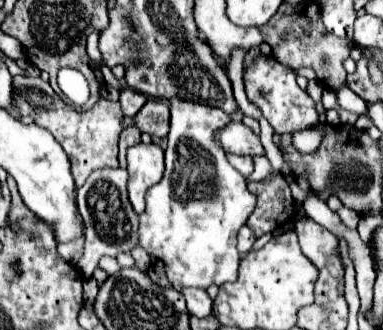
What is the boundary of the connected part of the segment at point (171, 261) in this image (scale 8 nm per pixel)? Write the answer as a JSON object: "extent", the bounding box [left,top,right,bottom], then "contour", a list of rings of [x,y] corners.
{"extent":[139,100,255,290],"contour":[[[169,100],[171,104],[171,130],[165,150],[165,174],[147,192],[147,208],[139,216],[139,244],[153,258],[163,262],[165,272],[175,290],[197,286],[209,288],[211,284],[223,284],[237,280],[239,252],[237,232],[255,210],[255,196],[247,190],[247,182],[227,162],[223,148],[219,148],[216,132],[231,122],[231,116],[205,104],[193,104],[189,100]]]}

